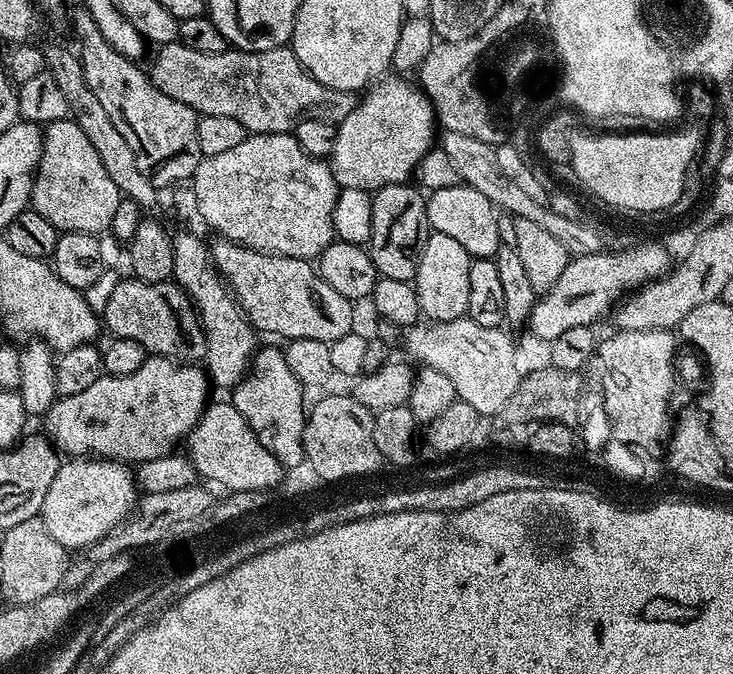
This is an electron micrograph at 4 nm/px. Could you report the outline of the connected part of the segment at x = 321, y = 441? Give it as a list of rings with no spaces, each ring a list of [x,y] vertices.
[[[352,396],[330,397],[314,405],[307,413],[304,422],[304,457],[311,457],[312,464],[330,482],[344,480],[347,476],[368,476],[382,467],[378,454],[378,446],[374,446],[374,412],[373,409],[362,406]]]

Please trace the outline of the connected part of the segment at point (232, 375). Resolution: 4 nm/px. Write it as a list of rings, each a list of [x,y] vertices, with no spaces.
[[[192,234],[189,238],[173,239],[174,270],[173,279],[191,298],[207,340],[207,354],[204,359],[207,375],[216,387],[235,387],[243,379],[251,359],[258,348],[256,330],[248,323],[235,297],[227,290],[223,277],[212,264],[211,251],[205,242]]]

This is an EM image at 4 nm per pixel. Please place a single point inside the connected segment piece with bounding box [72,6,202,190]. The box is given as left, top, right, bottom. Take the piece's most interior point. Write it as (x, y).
(162, 132)

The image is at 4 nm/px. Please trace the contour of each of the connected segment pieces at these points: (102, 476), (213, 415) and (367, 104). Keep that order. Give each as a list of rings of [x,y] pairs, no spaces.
[[[72,458],[61,463],[58,474],[54,474],[54,482],[50,482],[50,490],[46,490],[46,498],[40,507],[40,519],[46,522],[46,530],[56,541],[69,550],[81,548],[87,550],[103,536],[110,534],[131,514],[138,499],[136,477],[129,465],[119,460],[102,460],[99,458]]]
[[[231,402],[224,404],[209,403],[204,409],[191,434],[186,437],[186,455],[196,468],[197,473],[205,481],[222,486],[244,488],[246,490],[275,489],[284,476],[285,467],[258,442],[254,430],[238,414],[238,410]]]
[[[388,74],[375,81],[359,97],[354,111],[346,114],[346,118],[338,125],[330,163],[334,178],[341,188],[357,188],[373,193],[382,186],[411,181],[424,155],[434,147],[438,136],[436,114],[428,101],[428,95],[408,80],[411,79],[400,74]]]

